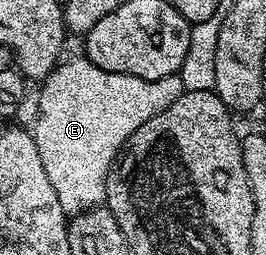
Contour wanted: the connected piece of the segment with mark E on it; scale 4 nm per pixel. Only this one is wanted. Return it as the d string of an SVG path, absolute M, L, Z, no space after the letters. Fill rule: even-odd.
M87 58L57 63L39 88L34 127L38 155L66 214L85 212L105 203L108 174L118 153L147 120L166 110L185 92L179 75L157 80L134 78L125 72L102 70Z

